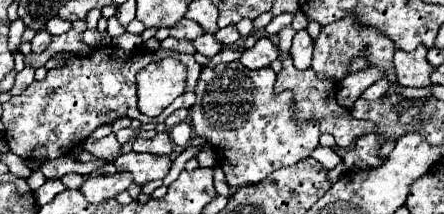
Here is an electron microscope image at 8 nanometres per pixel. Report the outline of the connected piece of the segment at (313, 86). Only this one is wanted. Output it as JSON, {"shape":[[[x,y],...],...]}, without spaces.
{"shape":[[[286,57],[284,59],[284,65],[282,65],[282,71],[274,83],[274,89],[276,93],[282,93],[282,91],[292,91],[294,93],[294,119],[298,121],[318,121],[320,125],[320,131],[322,133],[330,133],[334,139],[336,139],[336,145],[346,149],[354,143],[354,139],[362,137],[364,133],[374,133],[376,131],[376,125],[370,123],[370,121],[354,121],[350,109],[344,109],[338,105],[336,101],[336,91],[338,91],[338,85],[332,81],[320,81],[316,77],[316,73],[312,69],[306,69],[306,71],[298,71],[294,65],[292,65],[292,59]]]}

